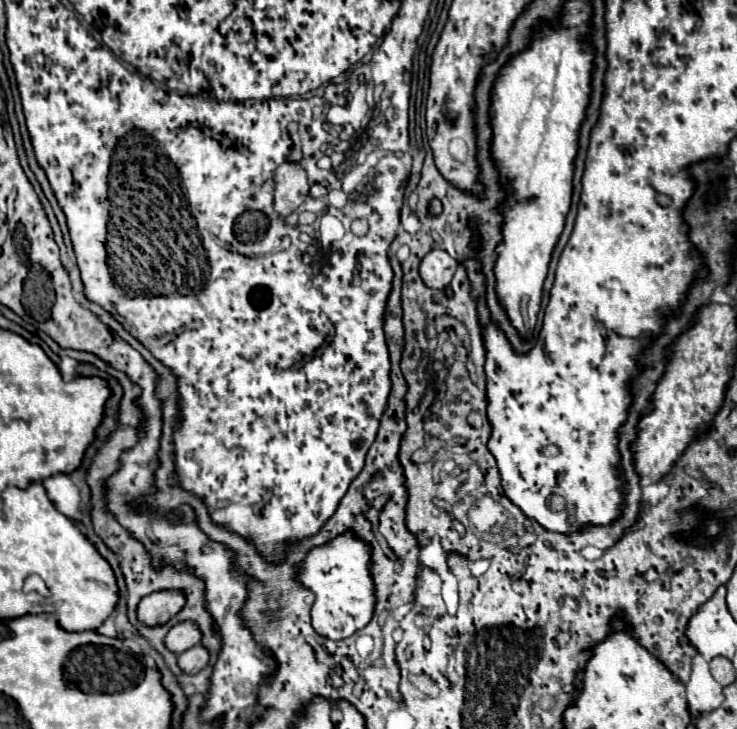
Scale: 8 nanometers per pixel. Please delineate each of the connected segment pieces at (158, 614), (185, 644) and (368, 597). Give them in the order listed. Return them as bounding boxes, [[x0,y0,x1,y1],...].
[[138,589,186,627],[166,621,202,653],[296,533,376,639]]

